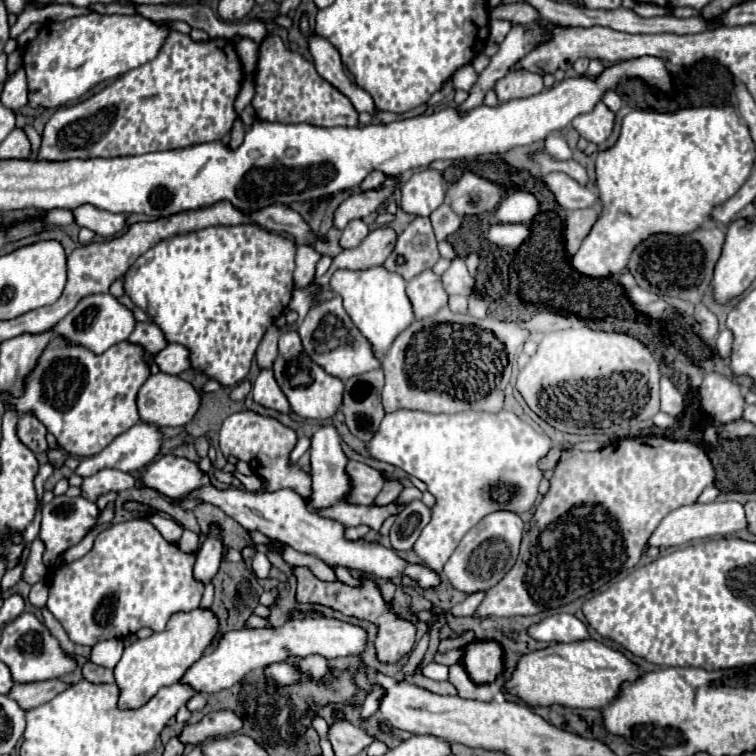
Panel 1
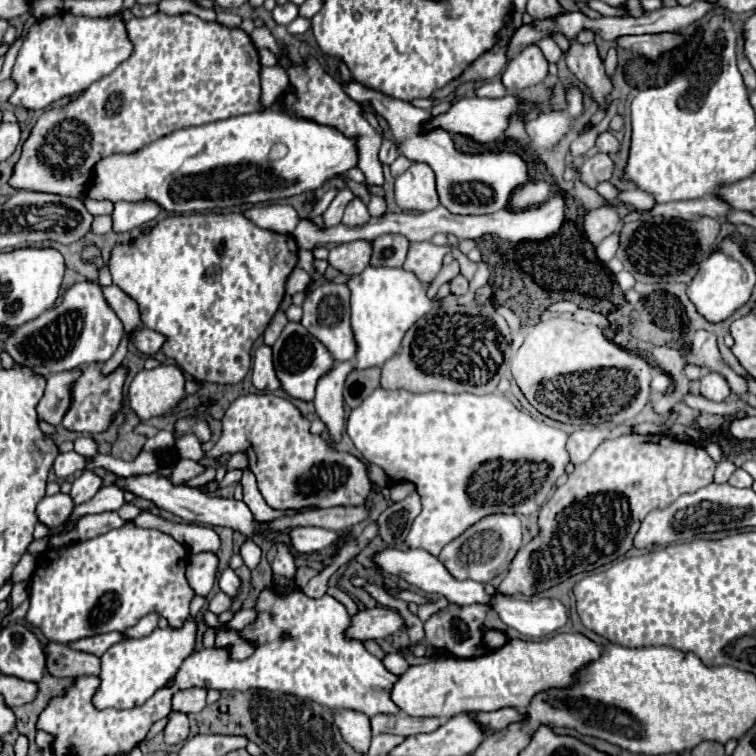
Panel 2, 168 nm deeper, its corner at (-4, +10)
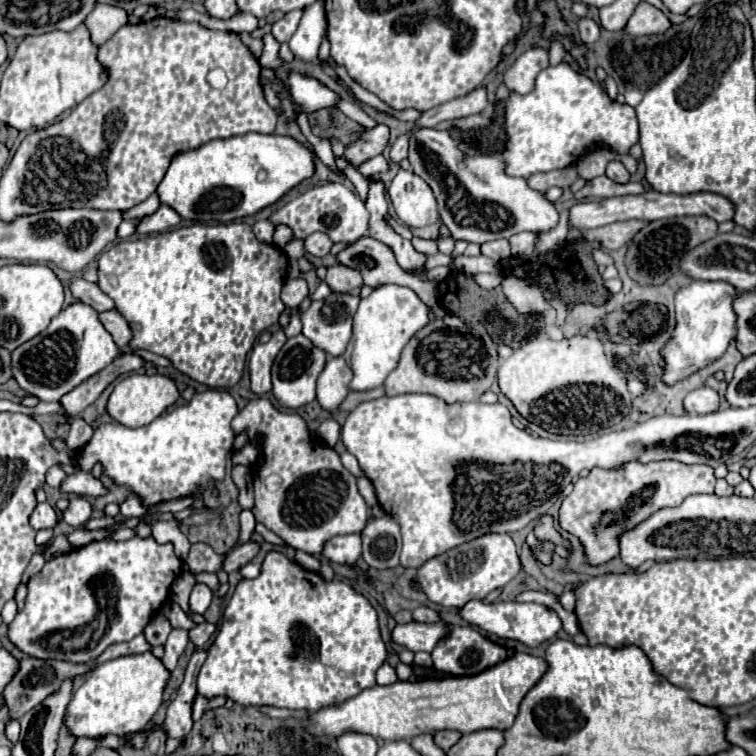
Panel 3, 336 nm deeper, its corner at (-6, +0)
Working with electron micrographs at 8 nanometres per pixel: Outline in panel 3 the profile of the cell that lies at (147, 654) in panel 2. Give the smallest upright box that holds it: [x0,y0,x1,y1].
[64,652,168,738]

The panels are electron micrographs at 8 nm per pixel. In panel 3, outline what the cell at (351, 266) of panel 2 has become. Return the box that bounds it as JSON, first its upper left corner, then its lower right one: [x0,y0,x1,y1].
[324,264,360,294]

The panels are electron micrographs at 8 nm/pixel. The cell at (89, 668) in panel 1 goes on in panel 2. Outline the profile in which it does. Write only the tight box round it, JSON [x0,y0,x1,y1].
[46,642,100,678]

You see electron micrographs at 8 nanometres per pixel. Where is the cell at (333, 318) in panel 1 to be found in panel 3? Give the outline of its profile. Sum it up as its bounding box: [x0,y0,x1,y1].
[302,294,360,356]

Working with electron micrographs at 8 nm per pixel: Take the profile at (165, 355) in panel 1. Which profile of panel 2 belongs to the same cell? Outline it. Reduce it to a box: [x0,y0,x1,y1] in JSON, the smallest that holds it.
[130,328,166,356]

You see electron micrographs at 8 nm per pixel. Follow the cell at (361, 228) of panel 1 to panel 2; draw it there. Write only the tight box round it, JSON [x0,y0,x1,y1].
[342,198,372,226]

